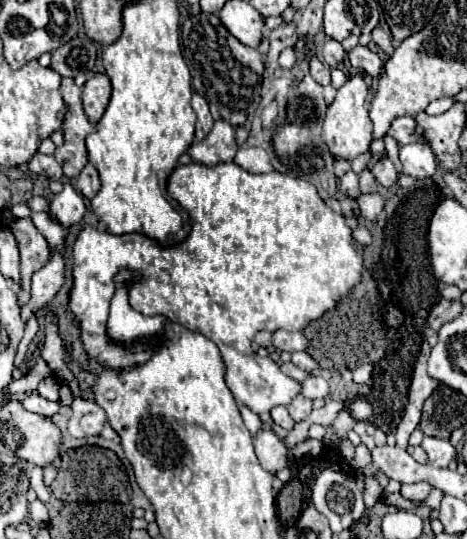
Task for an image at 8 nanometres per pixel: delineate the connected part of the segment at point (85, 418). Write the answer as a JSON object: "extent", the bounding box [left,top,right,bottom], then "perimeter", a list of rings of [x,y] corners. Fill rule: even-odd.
{"extent":[69,380,107,438],"perimeter":[[[77,380],[71,384],[73,390],[73,404],[71,404],[71,418],[69,418],[69,432],[75,438],[85,438],[85,436],[97,436],[101,434],[103,424],[107,422],[105,410],[95,402],[83,396]]]}

